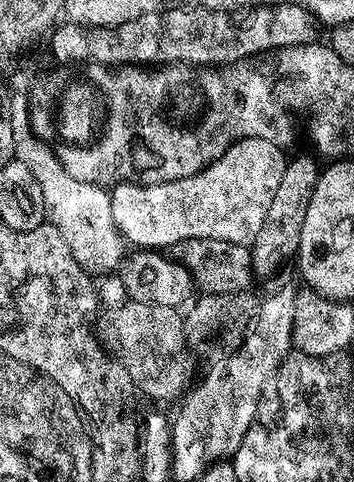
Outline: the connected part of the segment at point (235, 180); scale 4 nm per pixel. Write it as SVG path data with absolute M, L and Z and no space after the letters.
M241 137L233 142L229 149L222 157L216 157L215 160L205 169L201 169L195 175L187 175L183 179L175 179L167 183L159 183L158 185L138 185L136 183L122 183L112 186L109 198L111 199L111 215L115 227L120 231L122 238L130 246L140 247L145 251L165 251L168 245L176 247L182 241L187 239L223 239L223 243L239 243L240 245L252 246L255 235L259 235L259 231L263 227L263 219L267 219L267 210L271 208L271 199L275 195L275 191L279 188L279 183L283 180L283 171L287 153L284 148L275 143L267 143L267 139L255 139L254 137Z

